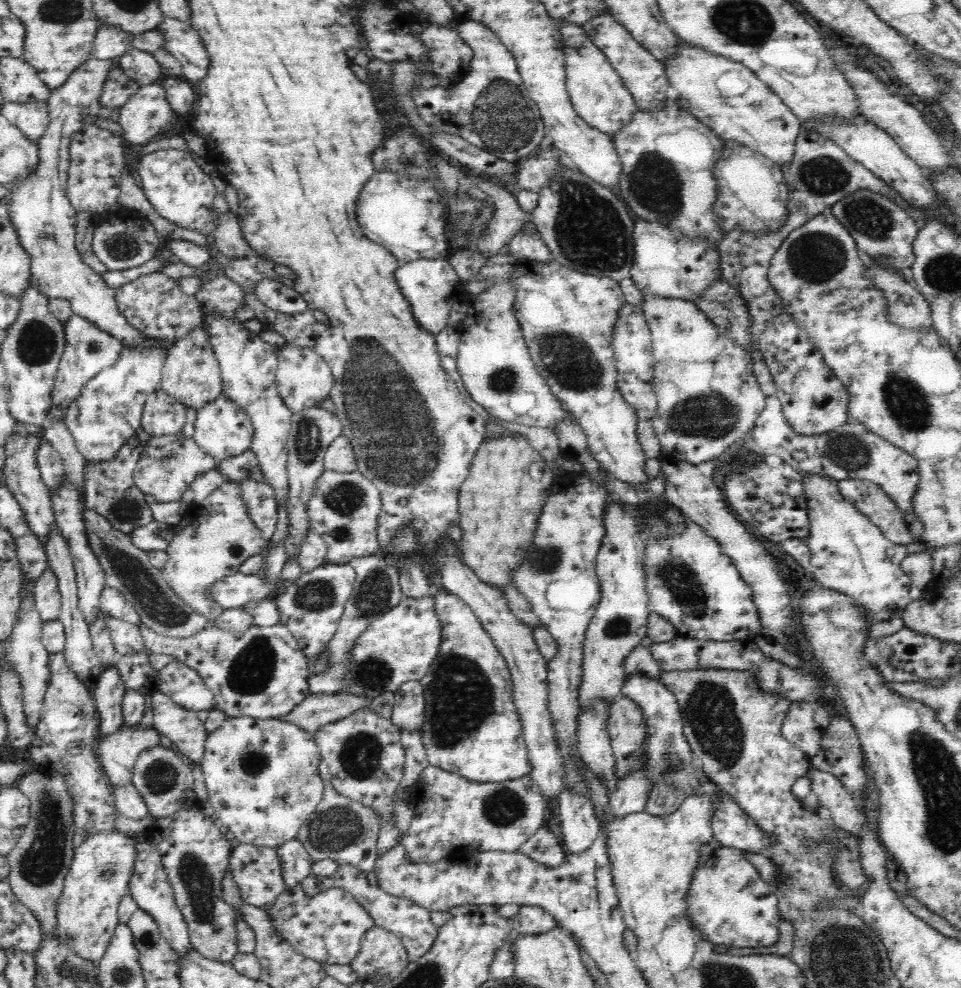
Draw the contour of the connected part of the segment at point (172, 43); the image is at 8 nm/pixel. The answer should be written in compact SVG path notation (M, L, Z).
M164 16L156 26L164 33L164 48L181 63L181 75L187 83L197 86L210 69L210 57L199 32L188 22Z

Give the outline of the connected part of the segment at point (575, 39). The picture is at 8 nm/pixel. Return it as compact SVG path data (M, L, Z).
M573 22L558 24L564 43L564 61L566 64L566 86L578 116L591 127L609 134L611 137L630 123L639 108L631 92L626 90L620 75L608 63L606 55L585 33L582 26Z

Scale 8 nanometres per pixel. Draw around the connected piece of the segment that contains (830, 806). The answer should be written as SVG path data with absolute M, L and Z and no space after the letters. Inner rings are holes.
M810 768L804 777L812 781L812 792L821 805L832 813L836 827L859 838L864 815L853 794L844 787L844 784L832 774L814 768Z

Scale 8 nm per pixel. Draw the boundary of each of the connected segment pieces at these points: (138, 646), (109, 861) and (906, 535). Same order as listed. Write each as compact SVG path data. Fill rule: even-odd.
M105 615L105 618L116 649L116 654L114 655L116 663L126 654L144 650L145 642L142 638L142 633L140 633L139 625L112 618L110 615Z
M114 830L92 834L75 848L70 870L65 876L63 894L56 904L57 936L86 960L98 962L114 936L119 923L117 910L120 901L130 892L135 842L136 835Z
M840 480L837 481L837 487L854 508L881 528L887 540L904 546L920 540L911 537L903 512L877 484L867 480Z

